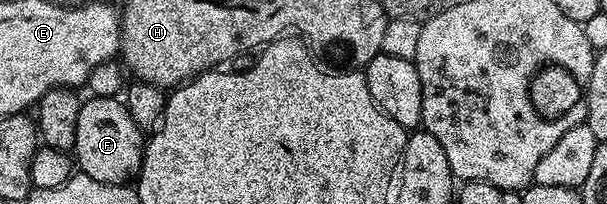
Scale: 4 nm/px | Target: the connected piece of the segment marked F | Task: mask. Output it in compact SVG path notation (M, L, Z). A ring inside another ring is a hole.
M88 97L80 105L73 158L78 169L93 176L93 180L118 186L130 183L138 175L139 166L143 163L144 145L144 131L139 129L133 116L129 116L126 105L118 97Z

